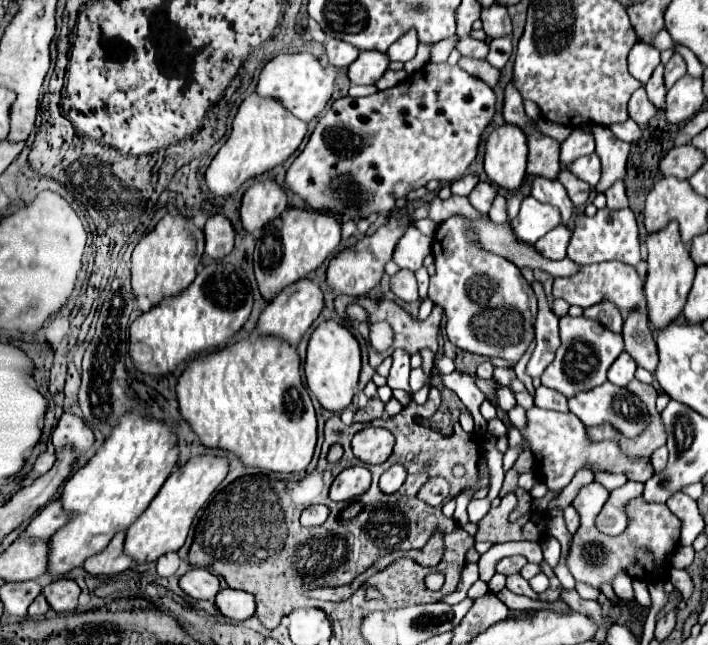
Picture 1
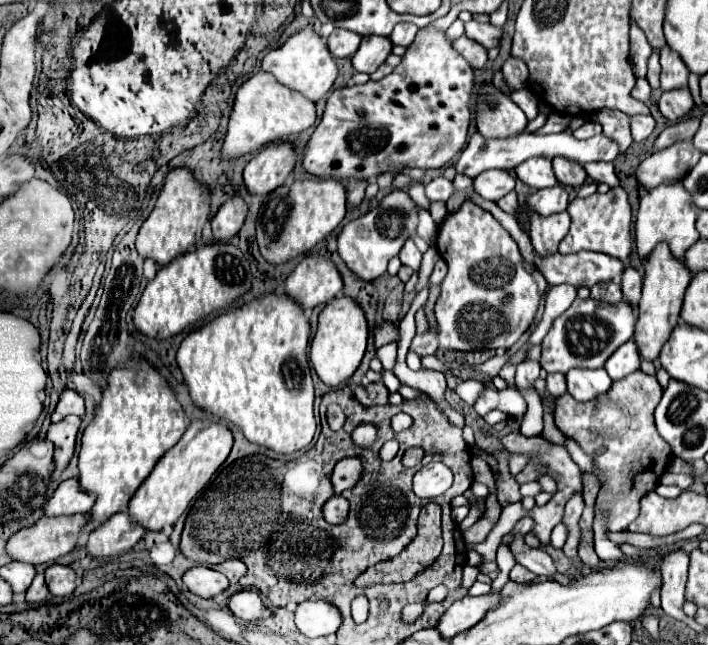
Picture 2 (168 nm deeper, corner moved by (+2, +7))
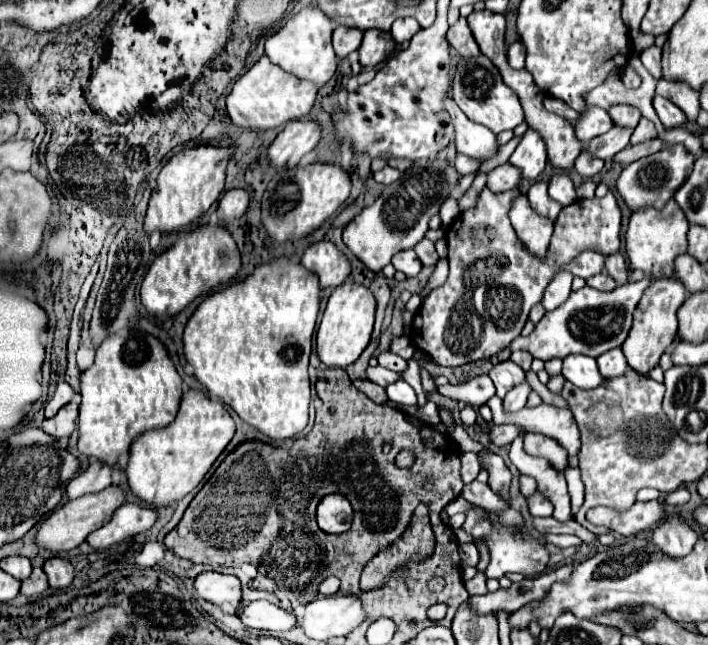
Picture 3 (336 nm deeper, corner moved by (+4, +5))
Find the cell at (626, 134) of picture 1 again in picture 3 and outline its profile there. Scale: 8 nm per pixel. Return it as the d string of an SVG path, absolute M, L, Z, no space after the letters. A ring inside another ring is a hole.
M641 119L639 121L639 125L635 127L635 133L633 133L633 137L631 137L631 143L633 145L637 145L637 143L645 143L645 141L651 141L651 139L655 139L655 137L659 137L659 133L657 133L657 129L655 129L655 125L649 121L649 119Z

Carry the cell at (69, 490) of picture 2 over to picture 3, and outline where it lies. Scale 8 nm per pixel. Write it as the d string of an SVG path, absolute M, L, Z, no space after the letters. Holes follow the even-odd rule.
M97 459L89 465L89 469L85 469L83 473L79 473L69 481L67 497L77 499L79 495L85 495L85 493L97 493L109 487L111 483L113 483L113 469L107 463Z

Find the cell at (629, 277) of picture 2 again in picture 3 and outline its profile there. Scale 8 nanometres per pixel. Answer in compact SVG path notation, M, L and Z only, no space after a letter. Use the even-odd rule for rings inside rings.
M613 253L613 255L607 255L605 257L605 271L617 281L617 285L627 283L629 271L627 271L627 263L621 257L621 253Z

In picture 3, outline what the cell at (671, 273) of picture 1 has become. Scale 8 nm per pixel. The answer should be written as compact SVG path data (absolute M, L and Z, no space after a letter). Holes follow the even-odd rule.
M671 277L671 279L653 279L651 287L639 301L633 315L635 317L633 327L623 343L627 365L633 371L639 371L639 375L647 375L659 363L659 357L665 353L665 349L673 343L677 335L677 309L683 305L685 297L687 293L683 291L683 287L679 287L679 283L675 283L675 279Z

